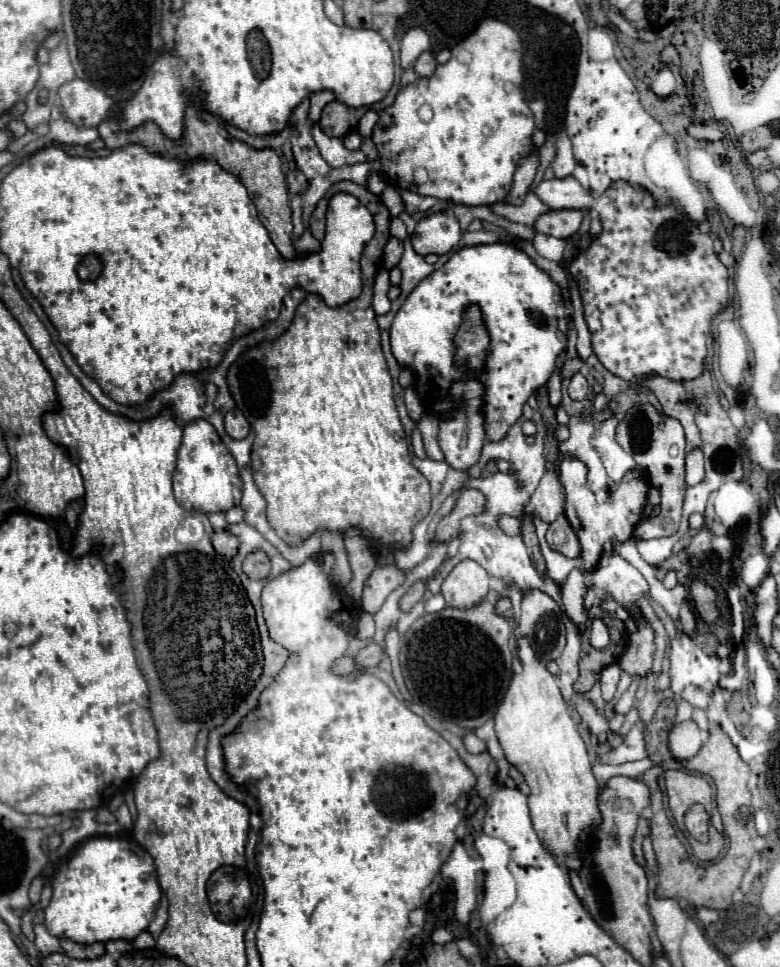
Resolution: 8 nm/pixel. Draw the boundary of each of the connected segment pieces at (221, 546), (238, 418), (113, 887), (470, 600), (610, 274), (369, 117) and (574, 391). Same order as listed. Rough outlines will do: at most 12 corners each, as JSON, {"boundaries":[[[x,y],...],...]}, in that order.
{"boundaries":[[[229,531],[211,535],[215,551],[233,559],[239,551],[239,541]],[[239,409],[225,415],[225,431],[233,439],[247,437],[249,423]],[[87,839],[53,877],[49,933],[133,941],[161,901],[135,841]],[[461,561],[441,585],[447,607],[469,609],[489,593],[489,575]],[[623,181],[571,261],[593,351],[627,383],[705,371],[729,273]],[[368,110],[358,123],[358,133],[371,137],[378,114]],[[575,373],[569,383],[569,397],[583,401],[589,393],[587,379]]]}

